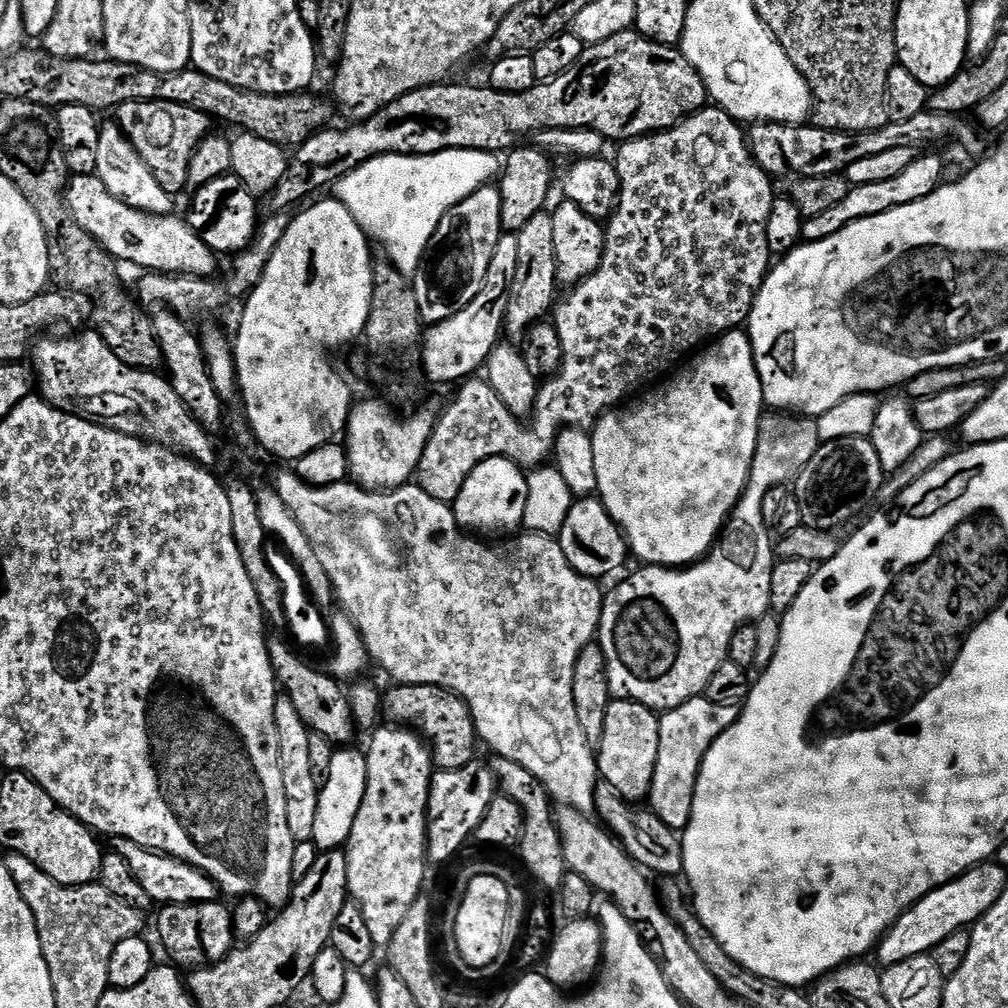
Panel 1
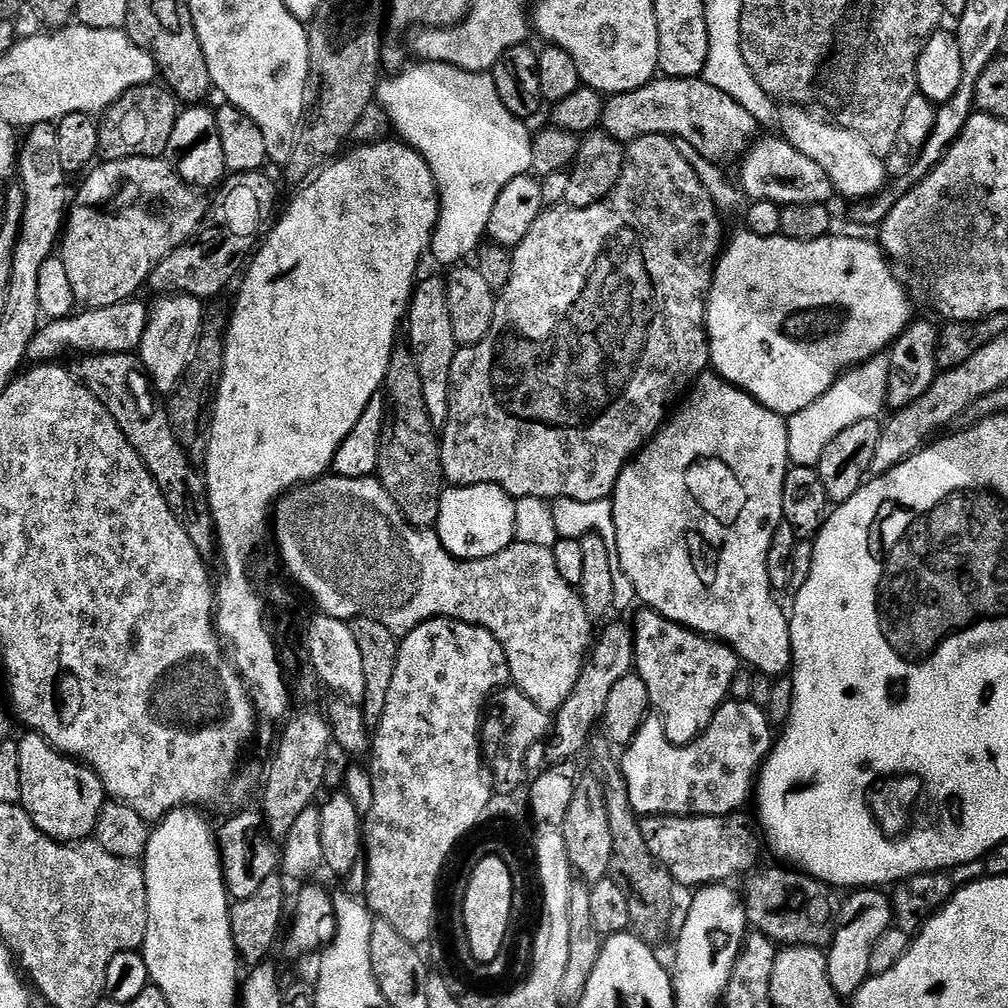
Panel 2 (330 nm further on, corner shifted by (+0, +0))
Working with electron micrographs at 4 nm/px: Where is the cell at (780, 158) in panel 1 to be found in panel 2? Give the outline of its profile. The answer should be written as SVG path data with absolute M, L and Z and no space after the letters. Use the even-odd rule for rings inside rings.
M655 78L640 89L609 95L600 124L603 132L625 146L643 136L666 136L680 142L685 140L687 147L717 162L724 162L732 148L737 154L747 152L758 136L756 120L730 94L714 90L703 78Z

